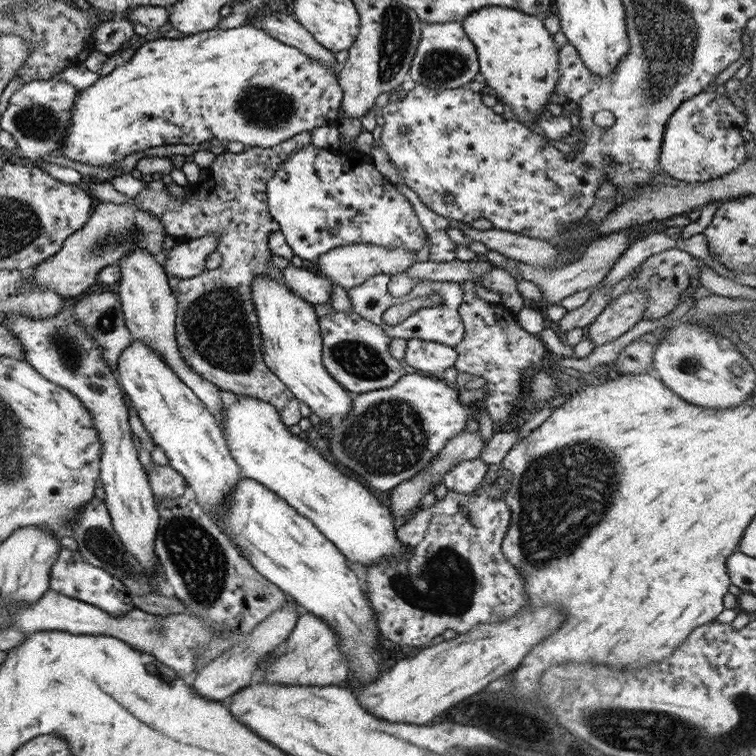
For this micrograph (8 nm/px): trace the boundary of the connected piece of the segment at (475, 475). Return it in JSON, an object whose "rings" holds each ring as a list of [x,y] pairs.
{"rings":[[[479,457],[459,461],[451,469],[447,469],[442,483],[451,491],[461,494],[473,493],[479,487],[479,483],[488,477],[488,466]]]}

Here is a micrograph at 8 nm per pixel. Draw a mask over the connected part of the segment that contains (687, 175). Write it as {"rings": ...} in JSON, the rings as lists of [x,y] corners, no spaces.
{"rings":[[[701,90],[675,108],[661,137],[658,168],[663,173],[675,180],[702,183],[724,176],[745,162],[746,144],[741,138],[745,116],[727,97]]]}

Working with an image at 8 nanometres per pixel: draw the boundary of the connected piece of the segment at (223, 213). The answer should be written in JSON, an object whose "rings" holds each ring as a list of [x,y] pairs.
{"rings":[[[299,132],[299,134],[295,134],[295,136],[291,136],[291,138],[287,140],[283,140],[283,142],[279,142],[275,146],[271,146],[271,148],[259,148],[259,147],[247,147],[243,151],[239,153],[231,153],[229,151],[224,151],[219,153],[217,156],[214,156],[213,162],[209,168],[207,168],[207,178],[205,180],[199,181],[197,183],[193,183],[189,186],[190,191],[185,197],[173,197],[171,194],[167,193],[167,190],[159,190],[159,183],[149,182],[145,189],[142,189],[139,193],[135,194],[135,196],[126,196],[121,192],[117,192],[115,188],[111,186],[111,183],[98,180],[98,181],[90,181],[87,185],[84,185],[84,189],[87,193],[93,198],[95,203],[103,204],[133,204],[133,206],[137,206],[139,210],[145,210],[147,214],[151,214],[151,216],[155,216],[159,222],[161,222],[161,226],[163,226],[163,232],[165,232],[165,236],[173,236],[175,239],[180,242],[190,241],[191,239],[207,236],[207,234],[219,234],[219,239],[217,239],[217,245],[215,245],[215,252],[219,252],[221,255],[221,264],[219,267],[213,270],[203,270],[201,273],[197,274],[197,276],[192,277],[191,279],[177,279],[177,278],[169,278],[168,285],[173,293],[173,296],[176,298],[176,316],[174,317],[174,331],[175,331],[175,340],[176,345],[179,351],[179,355],[181,355],[181,359],[185,361],[191,367],[191,370],[195,371],[197,375],[203,377],[203,379],[213,383],[221,392],[225,392],[226,394],[239,394],[239,396],[249,396],[249,398],[257,398],[257,400],[263,400],[263,402],[267,402],[267,404],[271,404],[272,408],[277,410],[277,414],[279,414],[279,418],[281,418],[281,422],[285,424],[287,427],[293,424],[297,424],[301,415],[299,415],[298,408],[298,400],[283,386],[283,382],[271,372],[265,363],[262,360],[262,348],[261,348],[261,337],[259,334],[259,329],[257,326],[257,316],[254,312],[253,301],[251,301],[251,282],[253,282],[253,278],[255,276],[267,276],[267,278],[271,278],[271,280],[280,280],[282,278],[282,272],[280,268],[277,268],[271,263],[269,263],[269,258],[271,258],[272,254],[269,252],[267,246],[267,240],[269,235],[273,232],[278,231],[277,221],[273,220],[273,217],[269,214],[267,210],[266,200],[266,183],[275,175],[275,172],[281,167],[281,164],[295,152],[295,150],[301,150],[301,148],[305,148],[307,144],[310,143],[311,140],[311,132]]]}

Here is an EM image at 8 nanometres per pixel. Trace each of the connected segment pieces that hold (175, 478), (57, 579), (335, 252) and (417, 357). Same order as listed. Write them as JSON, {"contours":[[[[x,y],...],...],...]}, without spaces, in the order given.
{"contours":[[[[122,390],[122,397],[128,411],[128,425],[131,433],[139,438],[140,448],[137,450],[137,458],[141,466],[145,468],[147,480],[151,487],[154,499],[165,499],[165,497],[172,499],[180,498],[181,494],[185,492],[186,482],[183,477],[175,472],[169,465],[156,465],[151,461],[150,453],[155,446],[152,443],[148,432],[143,428],[139,420],[135,408],[132,406],[129,398]]],[[[64,547],[58,550],[57,557],[51,565],[48,590],[69,596],[69,598],[75,600],[81,600],[81,602],[93,604],[93,606],[97,606],[99,610],[103,610],[111,616],[123,616],[133,607],[126,587],[117,578],[108,574],[106,570],[83,561],[77,551],[73,552],[73,550],[67,550]]],[[[371,243],[348,244],[332,248],[321,254],[317,258],[317,268],[320,276],[330,280],[333,284],[338,284],[347,290],[355,285],[363,283],[373,275],[379,273],[391,276],[399,274],[413,264],[413,251],[401,247],[385,248]]],[[[413,337],[406,341],[403,360],[418,373],[437,376],[454,366],[457,352],[453,347]]]]}

